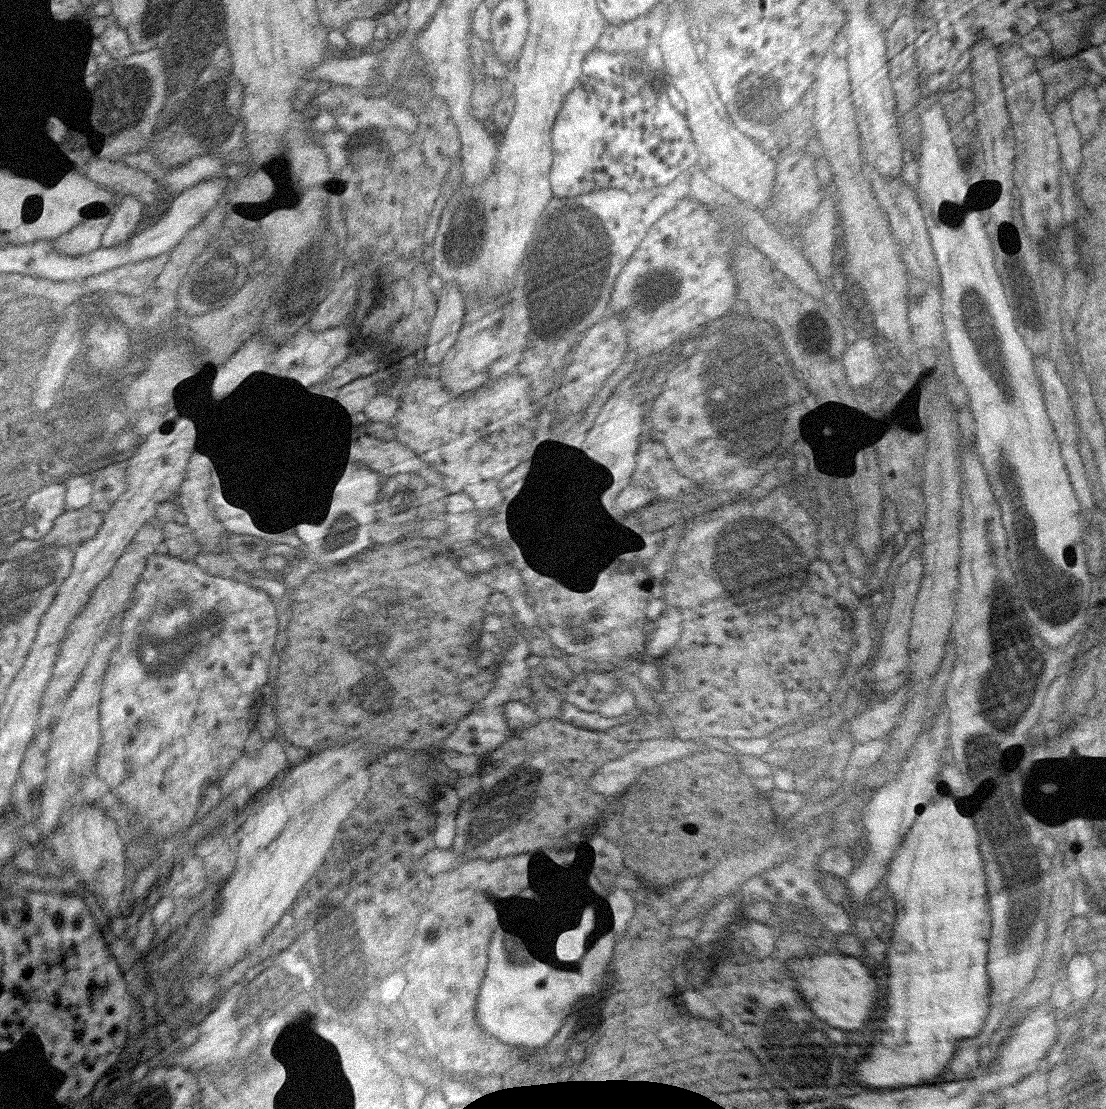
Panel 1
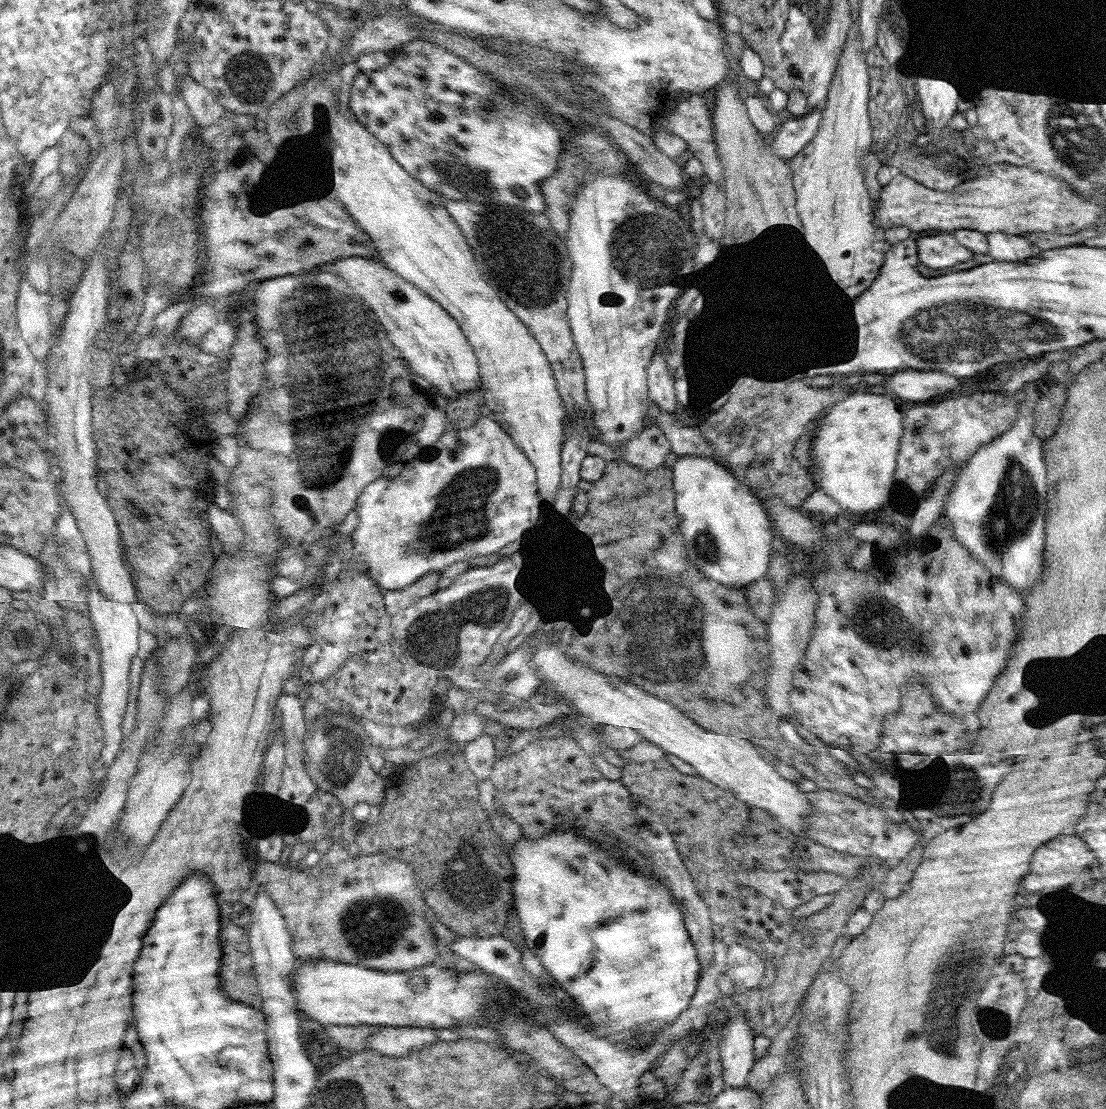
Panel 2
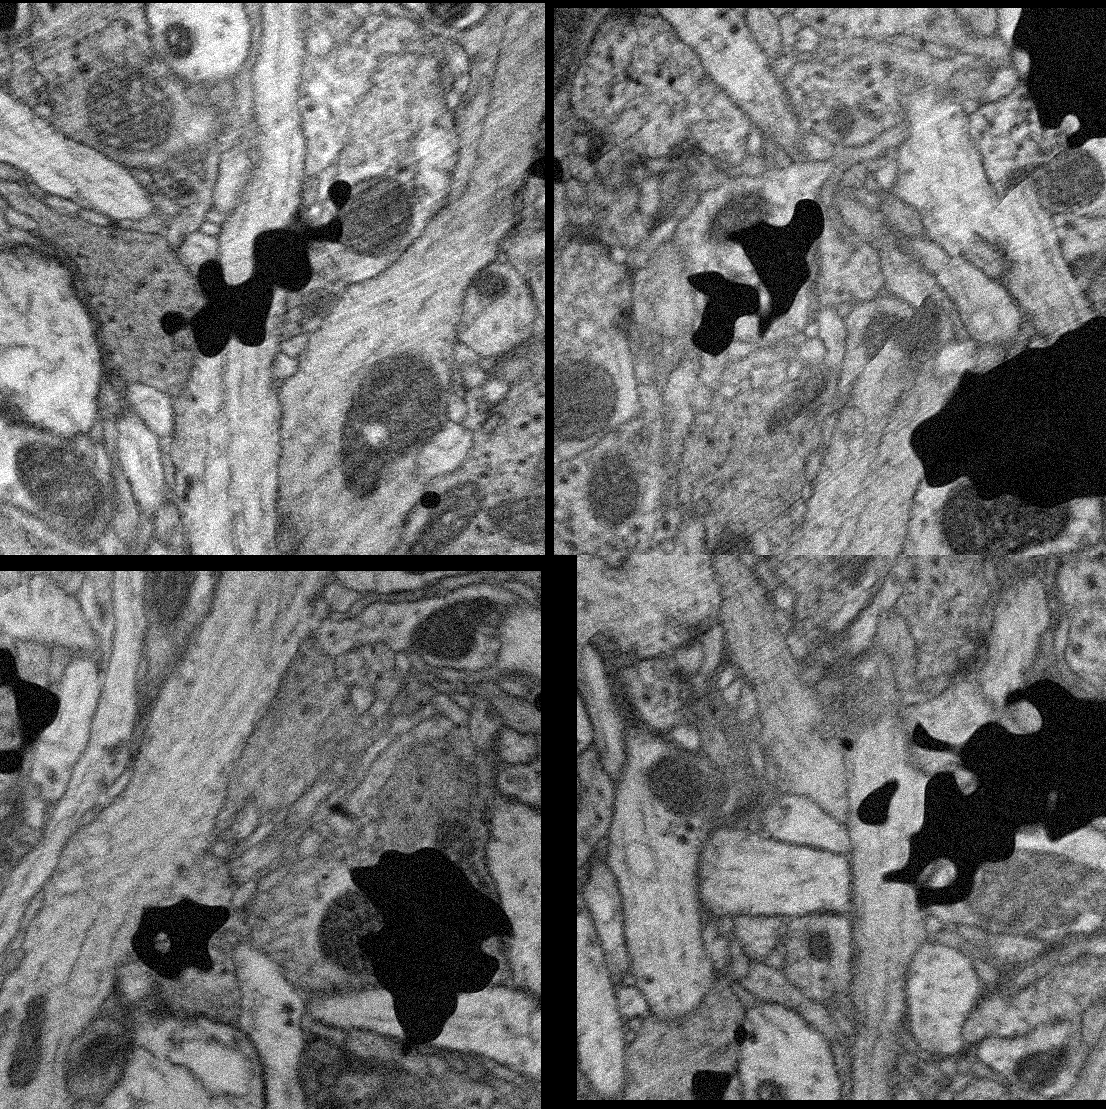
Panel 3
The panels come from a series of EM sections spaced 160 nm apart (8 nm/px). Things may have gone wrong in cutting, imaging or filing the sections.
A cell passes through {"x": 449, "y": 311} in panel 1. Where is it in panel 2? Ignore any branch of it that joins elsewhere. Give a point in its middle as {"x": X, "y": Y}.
{"x": 660, "y": 383}

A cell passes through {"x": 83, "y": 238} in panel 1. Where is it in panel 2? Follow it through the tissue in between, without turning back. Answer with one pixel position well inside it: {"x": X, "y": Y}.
{"x": 1005, "y": 247}

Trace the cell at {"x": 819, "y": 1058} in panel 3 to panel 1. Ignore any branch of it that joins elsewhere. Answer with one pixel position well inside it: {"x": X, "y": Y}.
{"x": 334, "y": 526}

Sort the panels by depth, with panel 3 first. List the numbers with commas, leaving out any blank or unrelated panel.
3, 2, 1

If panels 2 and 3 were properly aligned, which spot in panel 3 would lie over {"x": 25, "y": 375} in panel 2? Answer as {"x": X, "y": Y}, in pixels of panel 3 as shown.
{"x": 632, "y": 413}

